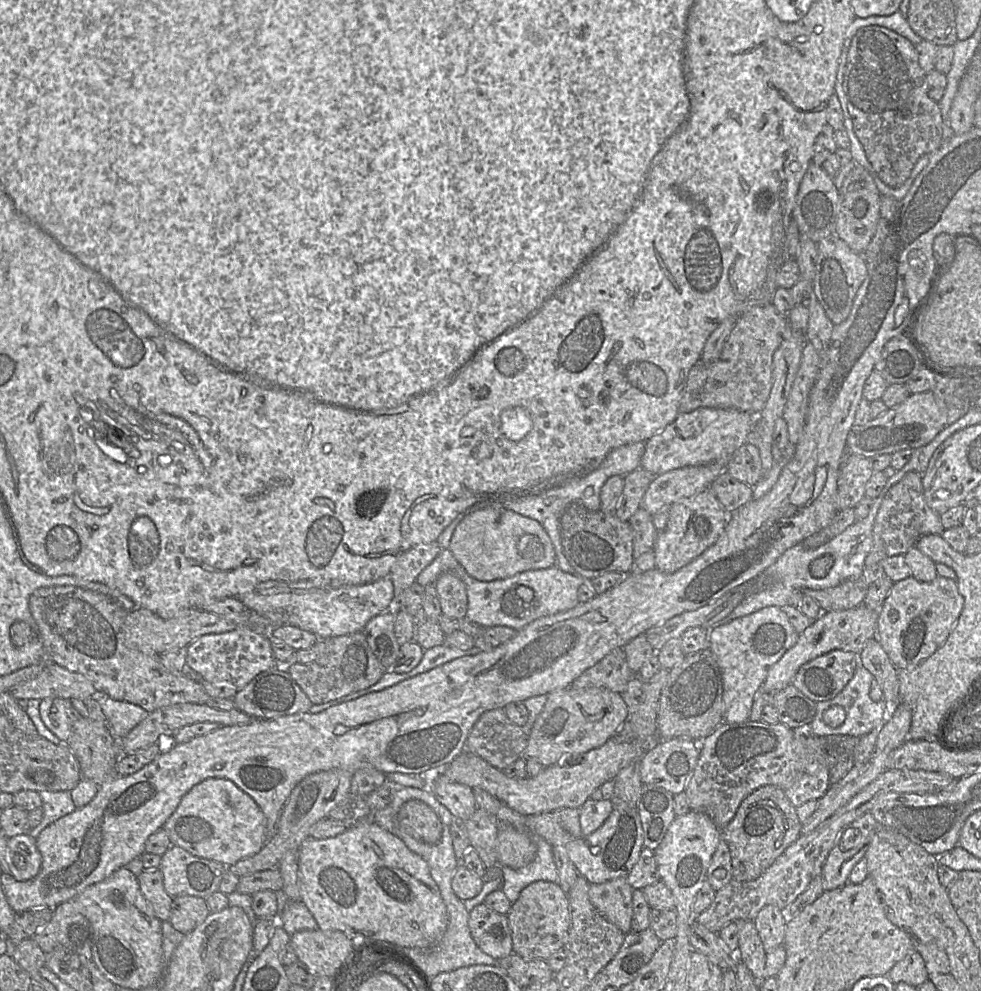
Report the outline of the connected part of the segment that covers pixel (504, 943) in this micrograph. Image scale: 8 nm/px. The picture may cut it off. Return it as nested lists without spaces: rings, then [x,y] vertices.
[[[479,904],[469,913],[469,928],[477,946],[492,958],[500,960],[513,953],[506,915]]]

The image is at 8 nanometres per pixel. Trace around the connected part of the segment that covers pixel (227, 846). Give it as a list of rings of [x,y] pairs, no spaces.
[[[209,778],[185,794],[162,827],[172,845],[226,867],[258,853],[267,842],[266,817],[256,802],[232,781]]]

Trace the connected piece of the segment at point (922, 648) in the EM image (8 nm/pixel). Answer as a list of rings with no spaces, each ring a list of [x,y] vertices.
[[[937,575],[931,582],[920,582],[911,576],[895,582],[878,610],[878,642],[898,670],[911,670],[945,643],[963,605],[964,599],[952,579]]]

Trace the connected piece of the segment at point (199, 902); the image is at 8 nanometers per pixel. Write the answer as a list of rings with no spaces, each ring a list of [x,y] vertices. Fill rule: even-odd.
[[[178,896],[173,898],[169,922],[175,930],[186,935],[199,926],[209,914],[205,899]]]

